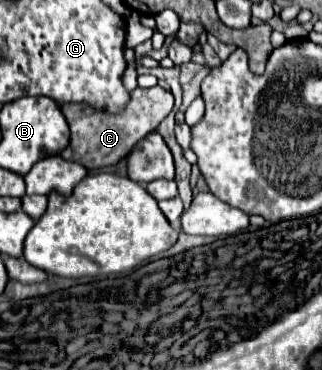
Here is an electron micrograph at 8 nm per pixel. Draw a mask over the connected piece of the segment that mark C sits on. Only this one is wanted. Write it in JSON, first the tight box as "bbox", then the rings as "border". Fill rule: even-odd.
{"bbox":[61,87,173,169],"border":[[[137,87],[131,93],[131,101],[119,115],[109,115],[107,111],[97,111],[89,107],[87,103],[65,103],[61,105],[61,111],[69,123],[71,129],[71,141],[61,151],[61,157],[67,161],[77,161],[85,169],[99,169],[107,165],[115,165],[123,157],[131,153],[131,149],[149,133],[153,133],[159,123],[171,113],[173,109],[173,95],[171,91],[165,91],[163,87],[151,87],[141,89]]]}

